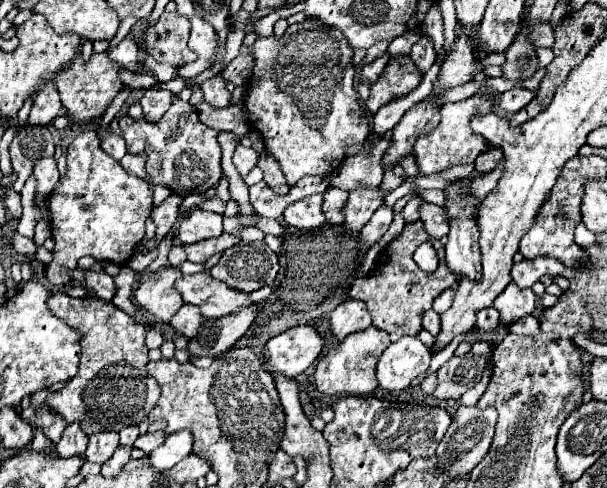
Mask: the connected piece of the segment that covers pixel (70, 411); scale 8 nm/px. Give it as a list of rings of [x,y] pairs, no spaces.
[[[52,292],[52,296],[48,298],[48,308],[56,318],[70,324],[72,330],[80,332],[80,346],[82,346],[80,366],[78,366],[78,374],[70,378],[60,390],[44,388],[40,392],[34,392],[30,396],[30,406],[52,408],[52,412],[62,416],[68,424],[78,422],[88,436],[96,432],[106,432],[106,430],[120,432],[126,426],[140,426],[140,422],[148,416],[148,412],[156,406],[160,398],[160,386],[154,382],[154,378],[146,370],[146,364],[148,364],[148,348],[144,342],[146,332],[148,332],[146,326],[138,324],[132,316],[118,310],[112,302],[104,302],[94,296],[72,298],[66,292]]]

